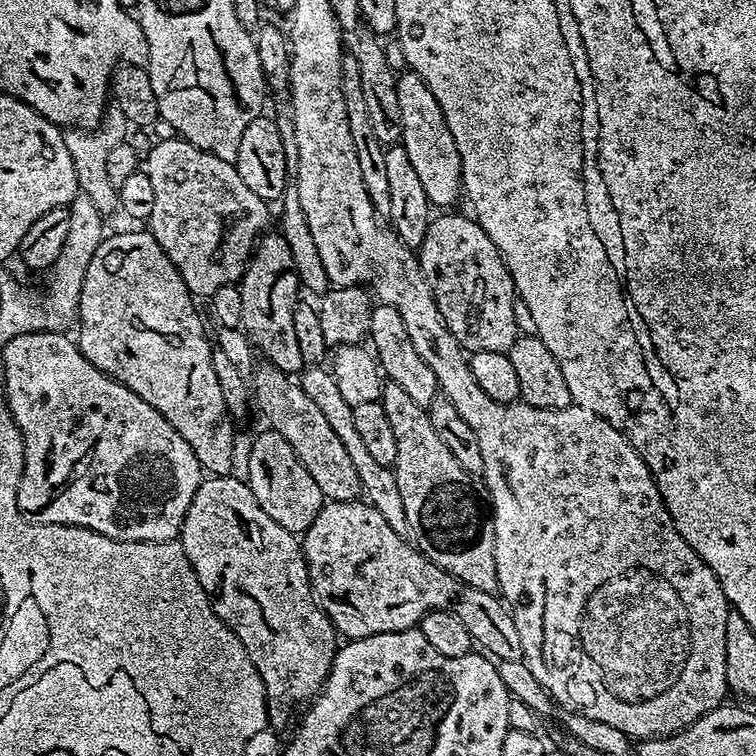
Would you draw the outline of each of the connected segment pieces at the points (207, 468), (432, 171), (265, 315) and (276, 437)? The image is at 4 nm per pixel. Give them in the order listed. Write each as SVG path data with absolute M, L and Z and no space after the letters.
M151 231L105 235L98 250L94 250L94 258L90 258L88 276L82 282L78 343L82 354L88 357L91 364L138 394L142 402L152 404L154 410L158 410L158 414L162 414L162 418L166 418L166 422L170 422L170 426L174 426L178 434L186 438L205 473L226 476L231 470L234 424L222 402L218 378L214 378L213 345L210 336L204 333L204 324L196 313L195 303L197 301L189 292L186 282L182 282L174 262L166 258Z
M411 70L403 71L397 77L396 85L402 119L400 144L404 146L426 190L431 207L436 210L451 209L448 207L462 196L462 158L458 154L458 145L454 143L454 134L450 134L450 126L446 126L445 114L437 98L430 94L430 88L420 75Z
M272 231L257 239L246 270L238 281L242 294L242 328L248 333L253 349L259 355L261 352L264 355L261 357L267 363L278 366L278 370L283 372L296 374L305 367L294 334L294 310L298 303L296 295L301 294L302 287L286 238L279 231Z
M271 430L255 433L250 446L250 470L247 484L258 498L258 506L278 522L278 526L286 526L286 530L302 534L318 518L320 509L326 501L322 490L314 483L314 478L306 471L306 466L298 462L298 454L290 450L290 442L282 438L282 434Z

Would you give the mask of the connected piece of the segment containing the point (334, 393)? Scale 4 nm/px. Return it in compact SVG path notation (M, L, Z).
M308 366L299 373L298 383L302 390L306 390L306 395L317 404L318 410L326 417L326 422L334 429L334 434L338 434L342 447L346 454L350 454L350 462L354 462L354 470L358 470L358 482L363 499L371 504L382 518L386 518L386 523L394 529L394 534L405 538L411 537L410 522L406 522L406 506L402 506L402 490L398 490L398 478L392 468L382 466L382 462L377 462L368 449L363 444L362 438L358 434L358 429L354 427L354 410L350 402L338 390L338 382L331 371L327 372L324 366Z

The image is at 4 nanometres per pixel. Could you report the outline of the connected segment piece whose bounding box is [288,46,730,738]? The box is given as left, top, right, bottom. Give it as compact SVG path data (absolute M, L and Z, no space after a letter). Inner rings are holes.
M290 46L290 51L290 115L298 138L298 170L294 175L294 187L301 199L314 243L318 246L318 255L325 266L329 285L336 288L370 286L379 303L394 306L394 310L402 314L402 322L406 325L406 334L410 334L410 342L414 342L414 350L418 350L426 366L434 370L440 392L454 402L454 410L462 414L470 430L474 430L478 437L484 467L482 484L492 505L499 595L510 609L517 627L522 644L522 660L544 688L552 686L548 693L554 701L562 696L560 690L564 688L566 680L558 674L560 654L556 654L558 658L542 660L542 644L548 646L548 642L544 642L544 624L550 624L550 616L544 614L544 610L550 606L550 598L554 600L554 592L562 594L558 596L558 600L564 600L560 606L578 606L578 610L582 610L582 604L568 604L568 588L562 590L562 586L564 578L586 578L588 592L584 606L590 606L590 610L586 610L586 618L590 618L590 626L598 626L596 630L588 628L588 634L602 634L602 652L606 654L608 650L612 656L610 660L612 670L616 670L616 684L614 674L610 674L610 682L606 680L606 692L600 690L600 702L592 706L594 714L585 716L617 727L629 738L667 736L687 728L700 716L725 703L727 696L724 695L730 692L726 682L726 618L730 605L718 578L690 547L686 538L678 534L646 462L634 450L634 446L630 446L626 437L610 426L610 422L574 403L569 408L546 410L523 402L494 402L490 394L486 394L486 390L474 382L465 349L460 347L454 334L450 334L434 302L430 282L426 282L422 274L417 253L408 248L398 235L380 225L383 223L378 219L370 195L366 192L361 167L358 166L358 154L350 136L340 83L342 46L320 46L318 52L312 52L322 56L304 56L306 52L302 46Z

